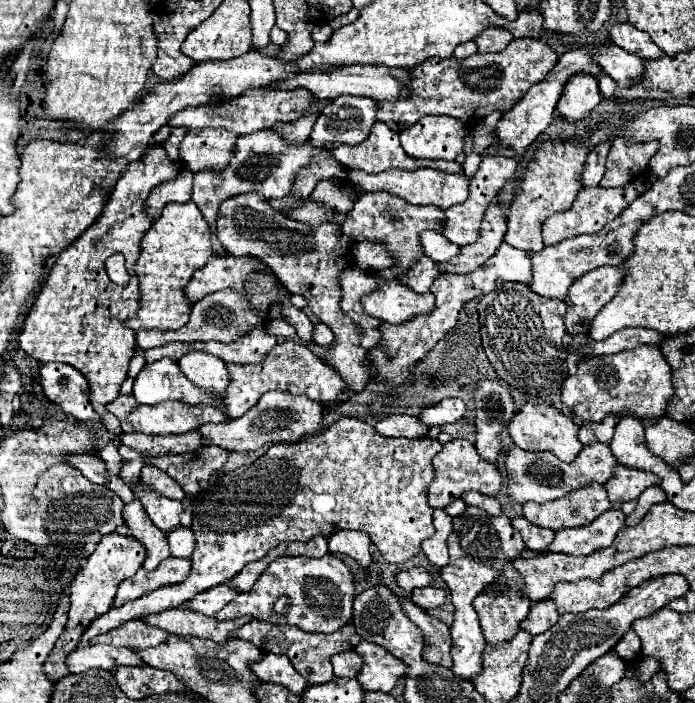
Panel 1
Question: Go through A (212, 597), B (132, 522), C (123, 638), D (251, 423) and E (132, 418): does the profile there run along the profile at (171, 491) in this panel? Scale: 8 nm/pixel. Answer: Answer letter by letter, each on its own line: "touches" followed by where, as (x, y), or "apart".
A: apart
B: apart
C: apart
D: apart
E: apart

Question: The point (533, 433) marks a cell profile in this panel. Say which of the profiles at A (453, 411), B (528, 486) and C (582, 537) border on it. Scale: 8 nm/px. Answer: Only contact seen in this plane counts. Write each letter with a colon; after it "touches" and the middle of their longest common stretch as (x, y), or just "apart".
A: apart
B: touches (552, 452)
C: apart

